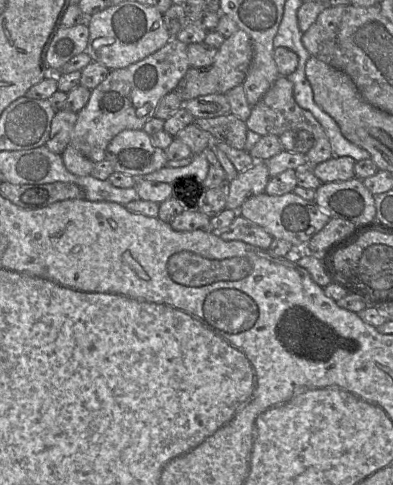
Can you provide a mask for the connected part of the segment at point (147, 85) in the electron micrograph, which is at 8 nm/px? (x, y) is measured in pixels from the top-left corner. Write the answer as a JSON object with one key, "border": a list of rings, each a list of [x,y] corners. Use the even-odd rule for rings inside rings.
{"border":[[[171,38],[162,48],[146,58],[128,67],[111,70],[108,76],[91,90],[87,104],[77,113],[70,144],[93,163],[104,160],[108,144],[118,133],[124,130],[141,130],[150,118],[155,117],[155,110],[160,100],[174,91],[189,67],[187,45],[177,38]]]}

